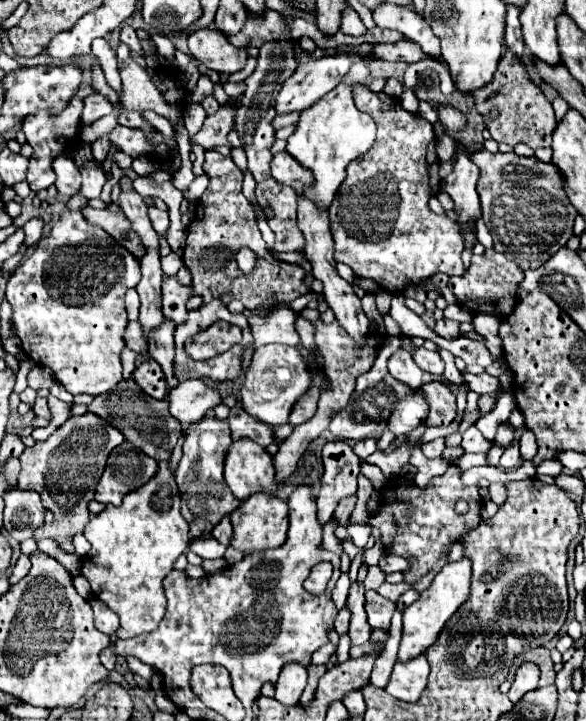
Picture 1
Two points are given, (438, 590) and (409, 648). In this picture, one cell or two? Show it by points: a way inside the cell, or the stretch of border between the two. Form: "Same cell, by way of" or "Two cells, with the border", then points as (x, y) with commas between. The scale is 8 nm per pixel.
Same cell, by way of (414, 639)

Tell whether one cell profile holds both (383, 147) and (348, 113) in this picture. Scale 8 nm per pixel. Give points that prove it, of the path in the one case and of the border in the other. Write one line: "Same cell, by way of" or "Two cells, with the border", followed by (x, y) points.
Two cells, with the border (356, 159), (364, 155), (373, 146), (376, 139), (376, 123), (374, 118), (359, 111), (358, 106), (355, 105), (354, 88), (356, 87)

